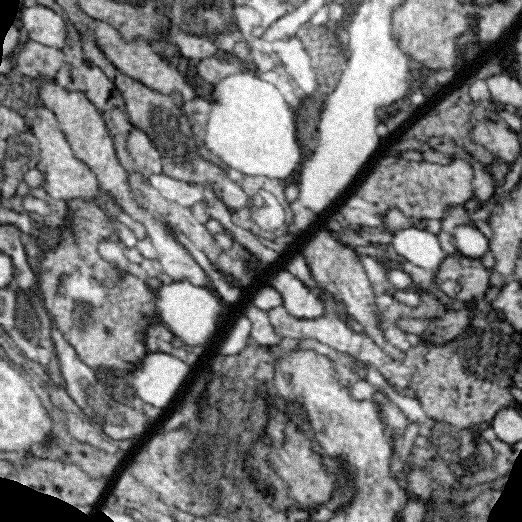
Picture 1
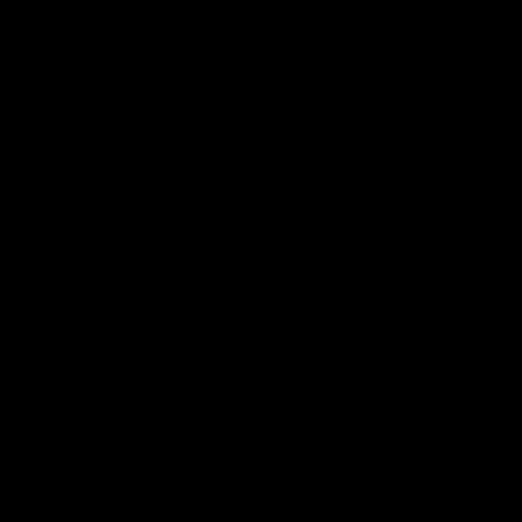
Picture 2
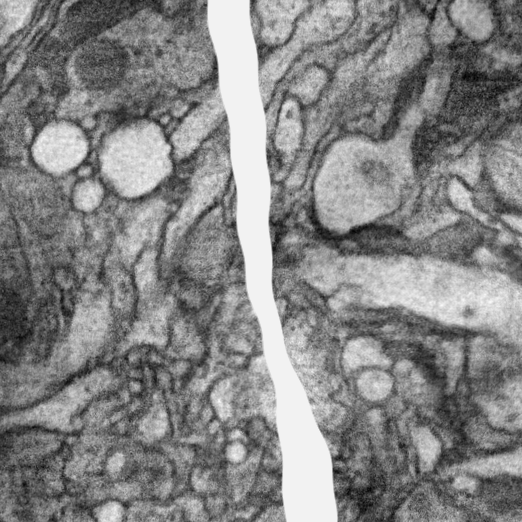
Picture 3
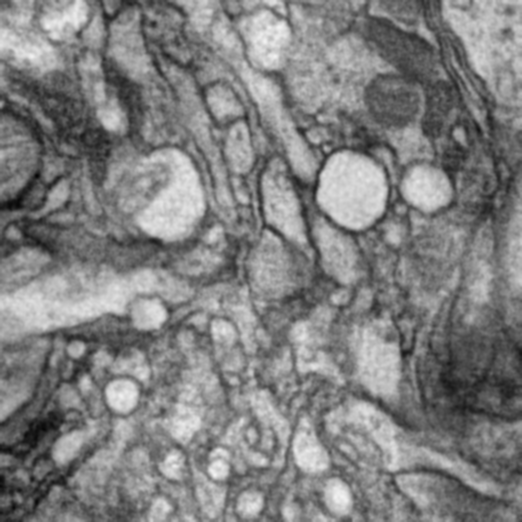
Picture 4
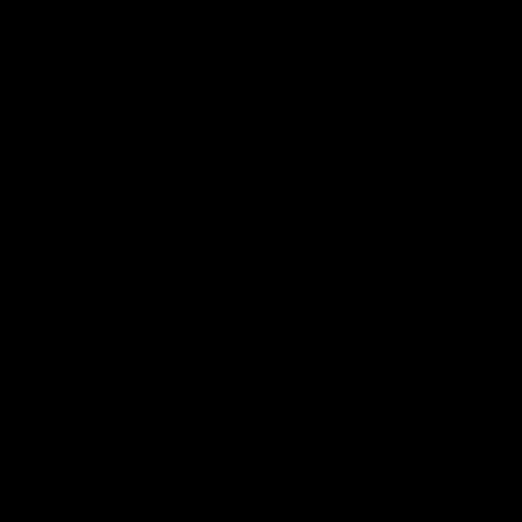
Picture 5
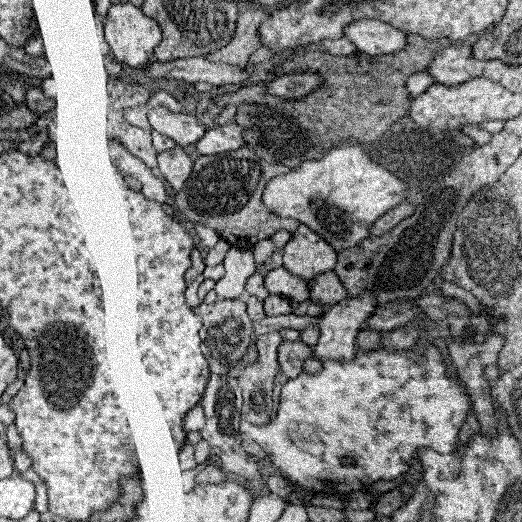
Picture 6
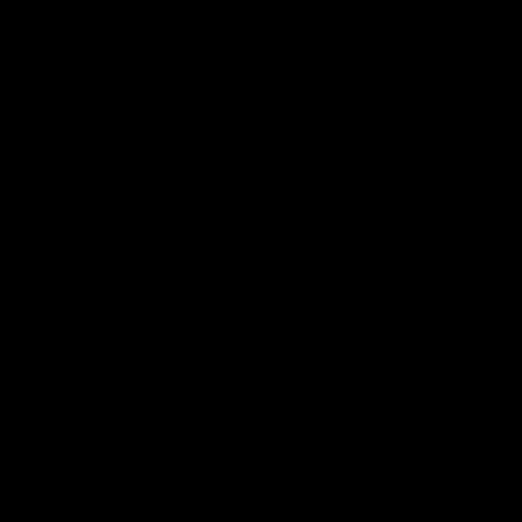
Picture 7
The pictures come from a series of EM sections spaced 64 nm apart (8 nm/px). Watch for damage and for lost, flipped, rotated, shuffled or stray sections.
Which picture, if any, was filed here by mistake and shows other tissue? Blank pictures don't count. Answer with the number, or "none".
6

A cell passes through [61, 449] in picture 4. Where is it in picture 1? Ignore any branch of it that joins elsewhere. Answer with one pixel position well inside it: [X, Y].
[505, 88]

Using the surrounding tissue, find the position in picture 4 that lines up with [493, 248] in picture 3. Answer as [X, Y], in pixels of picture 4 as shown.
[26, 246]

